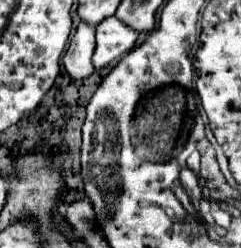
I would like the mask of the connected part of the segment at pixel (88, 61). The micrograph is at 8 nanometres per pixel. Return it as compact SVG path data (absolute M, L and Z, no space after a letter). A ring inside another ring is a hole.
M80 22L68 52L64 54L64 66L74 80L86 78L94 72L94 64L92 64L92 54L96 48L94 36L96 36L96 28L92 24Z

